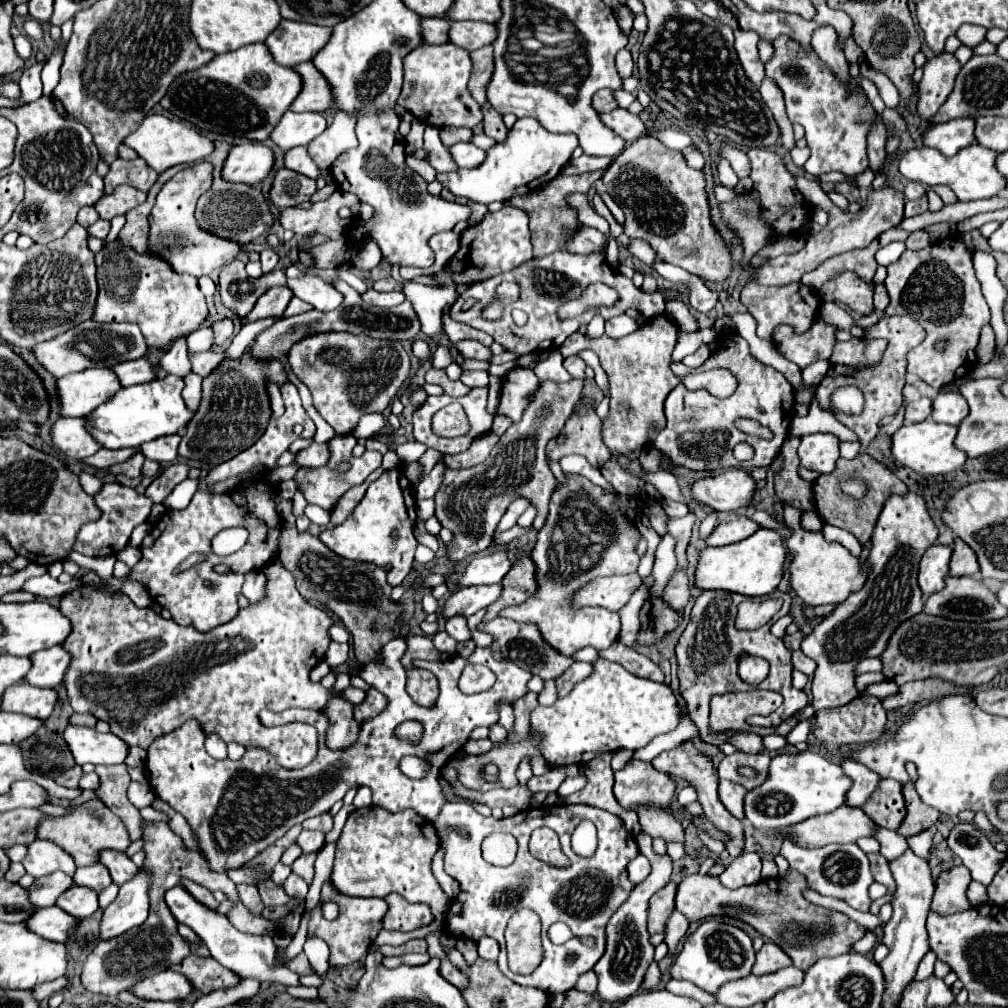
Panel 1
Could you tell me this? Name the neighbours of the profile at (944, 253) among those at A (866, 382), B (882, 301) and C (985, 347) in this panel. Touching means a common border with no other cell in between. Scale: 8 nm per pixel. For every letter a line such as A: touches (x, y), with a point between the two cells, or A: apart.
A: touches (915, 345)
B: touches (888, 296)
C: touches (978, 341)

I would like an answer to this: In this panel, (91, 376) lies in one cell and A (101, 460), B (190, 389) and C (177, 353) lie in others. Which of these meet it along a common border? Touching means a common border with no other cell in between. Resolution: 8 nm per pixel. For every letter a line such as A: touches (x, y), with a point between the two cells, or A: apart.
A: apart
B: apart
C: apart

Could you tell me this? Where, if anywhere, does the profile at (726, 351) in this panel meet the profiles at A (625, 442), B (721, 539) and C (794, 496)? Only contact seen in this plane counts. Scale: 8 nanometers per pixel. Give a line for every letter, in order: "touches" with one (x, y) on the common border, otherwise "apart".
A: touches (664, 402)
B: apart
C: touches (782, 444)

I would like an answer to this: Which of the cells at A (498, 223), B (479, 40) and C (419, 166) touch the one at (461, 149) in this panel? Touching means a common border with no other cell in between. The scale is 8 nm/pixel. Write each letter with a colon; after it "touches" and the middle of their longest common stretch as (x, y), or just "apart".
A: apart
B: apart
C: apart

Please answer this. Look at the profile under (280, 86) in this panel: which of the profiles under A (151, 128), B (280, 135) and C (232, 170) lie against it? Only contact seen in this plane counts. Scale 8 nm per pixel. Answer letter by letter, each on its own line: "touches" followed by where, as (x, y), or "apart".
A: touches (192, 125)
B: touches (277, 123)
C: touches (258, 141)

